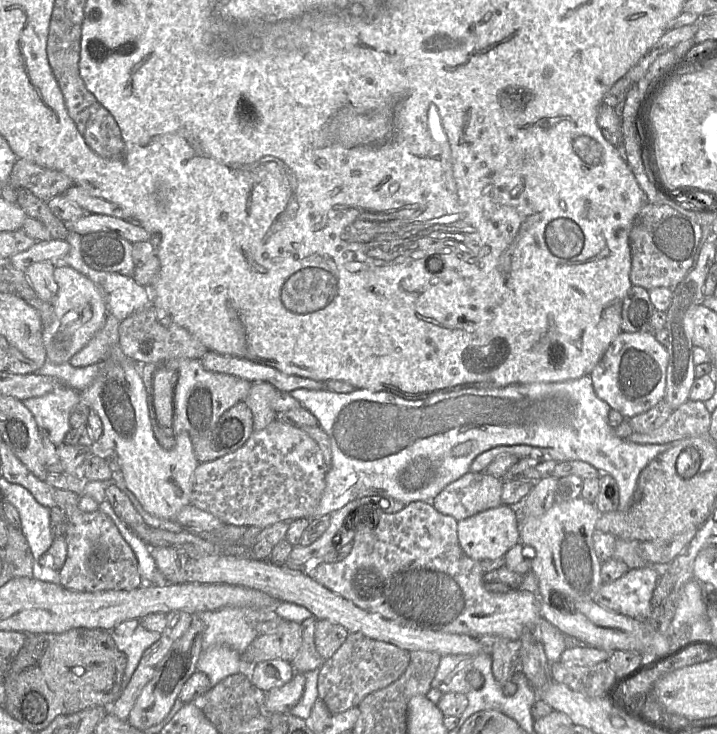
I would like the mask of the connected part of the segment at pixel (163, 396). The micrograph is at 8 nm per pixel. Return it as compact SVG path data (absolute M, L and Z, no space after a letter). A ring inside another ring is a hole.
M159 368L153 378L153 401L158 422L173 426L174 390L178 373L170 368Z

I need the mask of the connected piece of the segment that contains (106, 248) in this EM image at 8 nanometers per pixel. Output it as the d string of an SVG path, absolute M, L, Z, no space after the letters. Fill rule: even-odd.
M99 231L80 238L80 252L85 263L96 270L132 277L135 266L143 265L154 255L155 247L150 240L131 243L115 231Z

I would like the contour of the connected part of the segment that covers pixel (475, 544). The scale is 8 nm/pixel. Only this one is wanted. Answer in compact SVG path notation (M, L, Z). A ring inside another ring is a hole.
M499 505L481 511L458 521L457 535L462 550L471 559L482 561L503 557L507 551L520 542L518 510L509 505Z

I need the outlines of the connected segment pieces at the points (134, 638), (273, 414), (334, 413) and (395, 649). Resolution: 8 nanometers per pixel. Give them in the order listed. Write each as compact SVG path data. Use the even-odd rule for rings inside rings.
M140 622L135 631L128 636L111 631L111 637L117 648L127 657L127 665L122 679L122 689L129 683L143 653L161 637L161 633L149 631Z
M255 382L244 402L253 414L254 430L262 430L278 419L279 414L273 408L273 400L278 390L267 382Z
M590 376L564 382L509 385L503 388L471 387L435 392L417 399L405 398L389 391L368 389L355 389L343 394L328 389L300 388L289 394L318 419L319 426L331 443L331 464L325 476L325 489L311 519L331 515L350 501L371 495L389 496L405 505L415 501L433 504L434 498L447 485L471 471L471 463L478 455L503 445L551 448L567 456L568 460L587 462L616 480L620 493L618 510L626 511L631 504L640 472L659 454L679 442L637 444L619 438L608 423L611 407L596 395ZM420 455L428 455L432 461L438 461L438 467L425 485L408 491L398 480L400 469Z
M350 633L342 646L319 669L318 694L331 714L357 707L370 693L396 681L407 669L410 652L391 643Z

